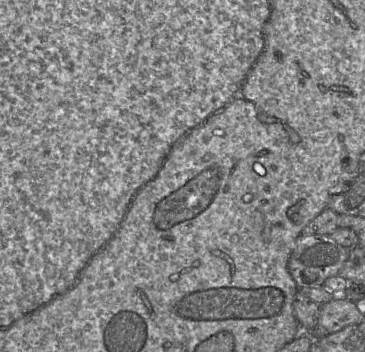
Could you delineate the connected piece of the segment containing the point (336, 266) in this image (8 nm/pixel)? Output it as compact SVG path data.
M302 235L296 239L288 270L299 290L322 286L330 277L339 275L349 258L349 249L329 235Z

